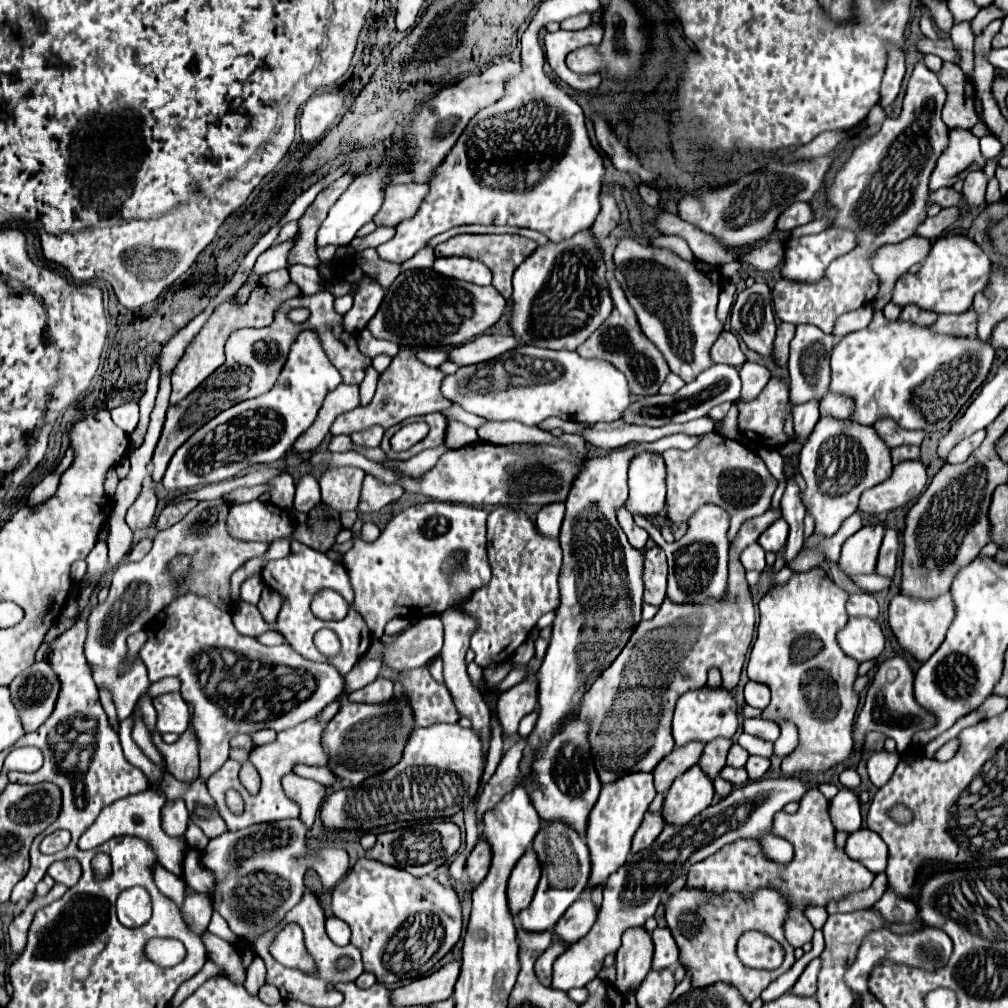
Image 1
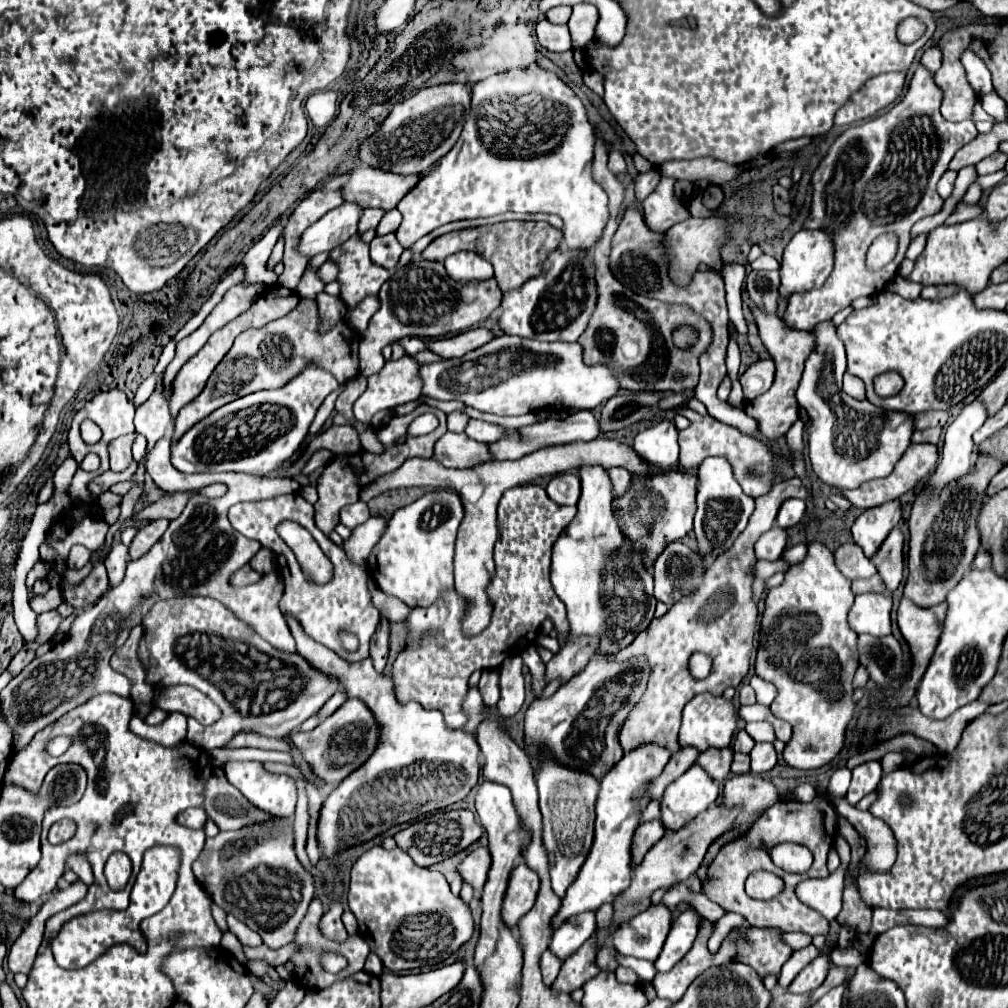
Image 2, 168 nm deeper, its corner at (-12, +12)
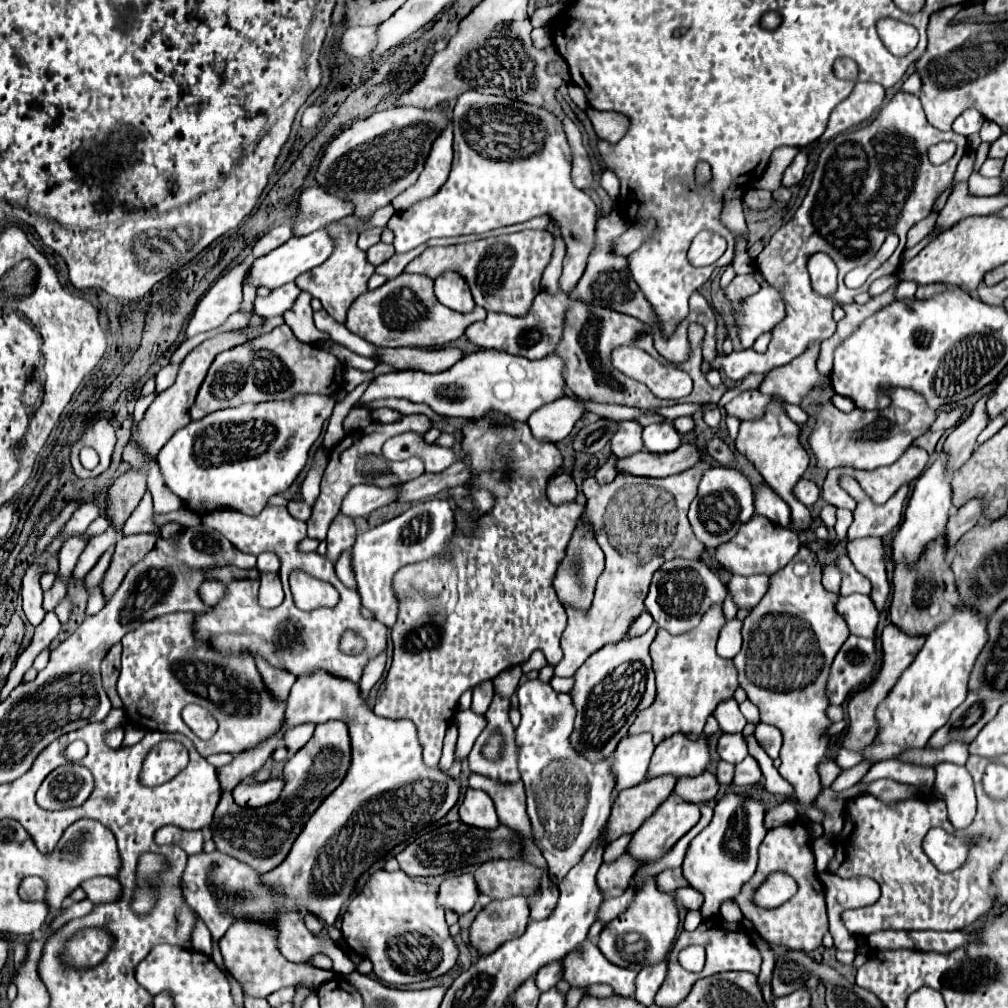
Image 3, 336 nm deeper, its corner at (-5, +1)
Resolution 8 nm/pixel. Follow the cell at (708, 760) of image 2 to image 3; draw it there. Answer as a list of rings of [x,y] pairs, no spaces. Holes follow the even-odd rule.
[[[704,771],[698,777],[682,777],[678,779],[674,793],[688,803],[708,803],[718,793],[718,781],[712,773]]]

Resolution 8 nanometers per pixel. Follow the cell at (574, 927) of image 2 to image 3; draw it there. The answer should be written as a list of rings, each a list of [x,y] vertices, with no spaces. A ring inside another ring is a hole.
[[[554,961],[536,973],[536,987],[540,987],[542,993],[550,991],[560,979],[562,979],[562,965],[560,961]]]

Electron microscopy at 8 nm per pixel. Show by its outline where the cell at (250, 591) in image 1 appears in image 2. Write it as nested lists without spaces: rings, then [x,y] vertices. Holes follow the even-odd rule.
[[[245,564],[241,570],[237,570],[237,572],[233,574],[233,578],[231,578],[231,582],[233,582],[235,586],[253,584],[253,582],[259,582],[259,580],[261,580],[261,574],[259,574],[259,572],[255,572],[249,564]]]

